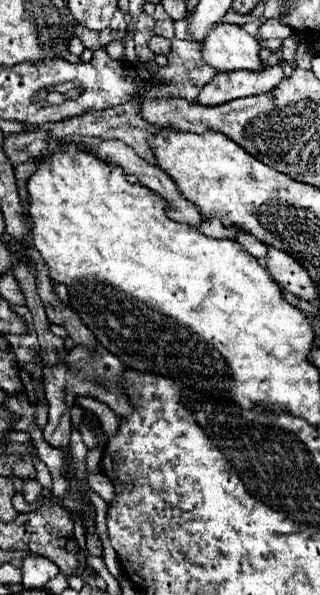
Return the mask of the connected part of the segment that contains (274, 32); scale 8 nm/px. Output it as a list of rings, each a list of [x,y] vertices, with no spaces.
[[[267,20],[267,22],[261,24],[261,28],[259,28],[259,36],[261,36],[263,40],[269,40],[269,38],[281,38],[281,40],[285,40],[285,38],[291,36],[291,34],[293,34],[293,30],[285,28],[285,24],[273,24],[273,20]]]

